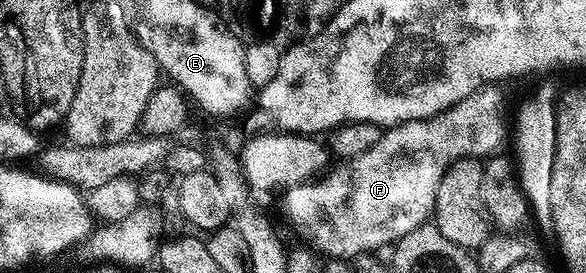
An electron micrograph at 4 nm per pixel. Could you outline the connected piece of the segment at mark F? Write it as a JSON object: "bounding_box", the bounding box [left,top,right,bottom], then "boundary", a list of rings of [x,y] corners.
{"bounding_box":[344,84,504,254],"boundary":[[[496,84],[486,85],[432,118],[385,129],[378,144],[370,148],[370,152],[358,156],[360,166],[356,166],[356,190],[352,190],[352,202],[348,202],[348,210],[344,210],[344,234],[352,234],[352,238],[348,238],[352,246],[360,246],[360,253],[367,254],[379,251],[379,246],[391,247],[399,242],[402,236],[433,217],[438,188],[445,172],[456,161],[463,158],[484,160],[499,151],[496,149],[504,142],[504,94],[500,89]]]}

